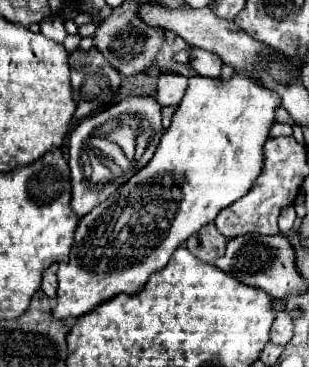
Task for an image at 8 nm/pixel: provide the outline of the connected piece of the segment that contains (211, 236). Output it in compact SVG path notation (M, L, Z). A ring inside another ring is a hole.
M213 223L205 225L199 233L189 237L189 241L185 243L185 247L205 263L213 263L217 257L221 257L225 253L225 245L227 239L215 229Z

